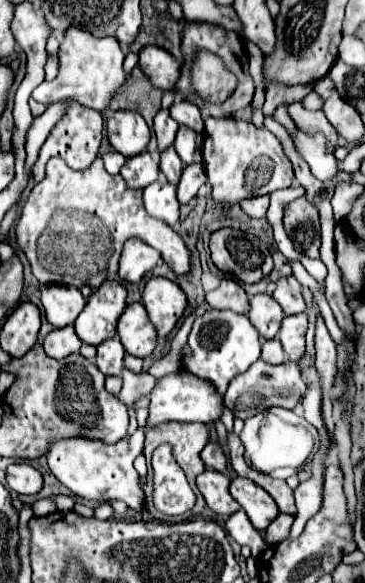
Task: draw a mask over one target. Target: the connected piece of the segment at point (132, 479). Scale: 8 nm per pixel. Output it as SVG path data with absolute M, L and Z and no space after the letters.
M148 408L137 409L138 429L129 439L123 439L115 445L81 439L81 437L61 439L61 441L53 443L53 447L47 453L51 473L77 497L83 497L87 501L99 501L99 503L107 501L107 499L121 499L127 503L127 507L131 507L135 511L143 511L145 495L141 491L139 475L133 467L133 459L143 451L145 435L143 435L142 426L145 425L147 415Z

